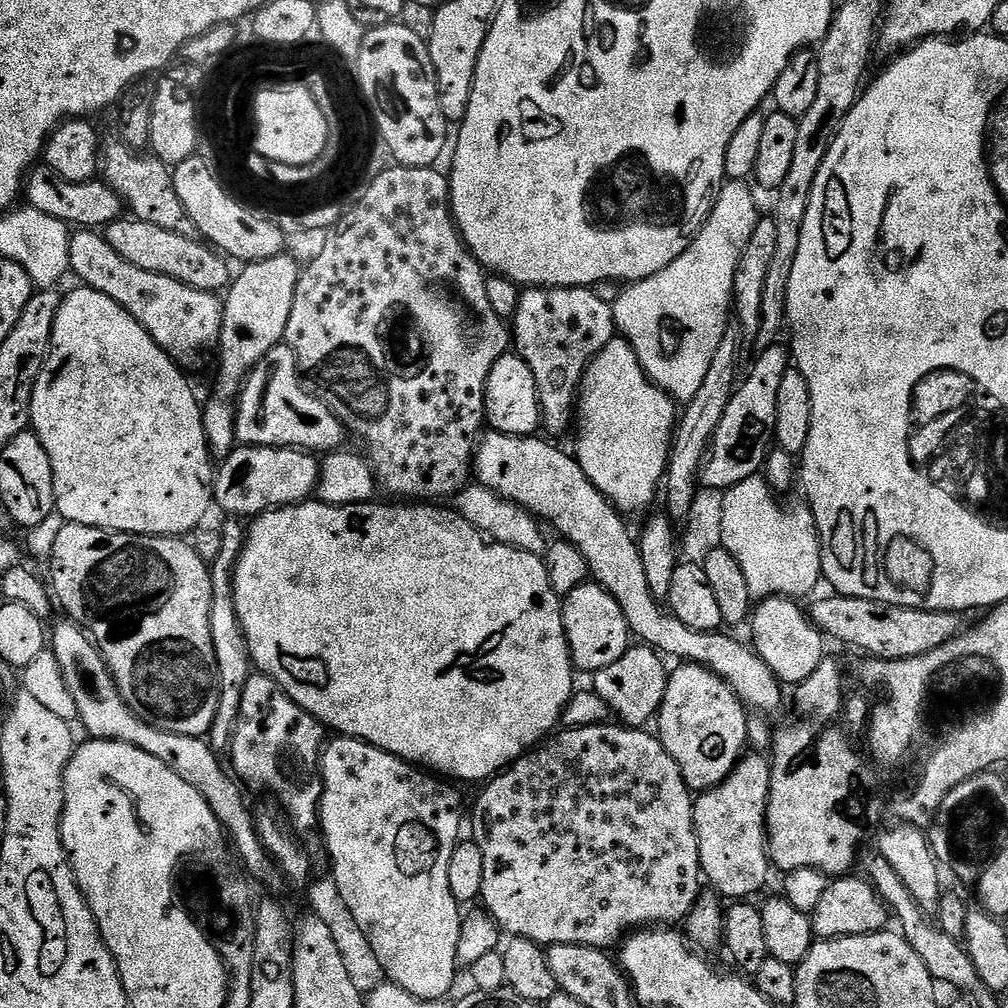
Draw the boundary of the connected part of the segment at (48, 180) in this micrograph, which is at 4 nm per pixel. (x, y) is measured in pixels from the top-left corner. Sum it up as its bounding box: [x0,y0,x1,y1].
[26,166,122,230]

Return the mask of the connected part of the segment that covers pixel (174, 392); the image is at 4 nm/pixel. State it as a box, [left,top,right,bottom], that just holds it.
[30,286,214,538]

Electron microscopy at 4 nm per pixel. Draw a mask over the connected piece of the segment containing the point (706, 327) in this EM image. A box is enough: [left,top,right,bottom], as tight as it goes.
[612,180,762,405]

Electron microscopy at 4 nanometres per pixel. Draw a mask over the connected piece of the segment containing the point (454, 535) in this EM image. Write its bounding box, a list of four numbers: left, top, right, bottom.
[232,502,574,782]

